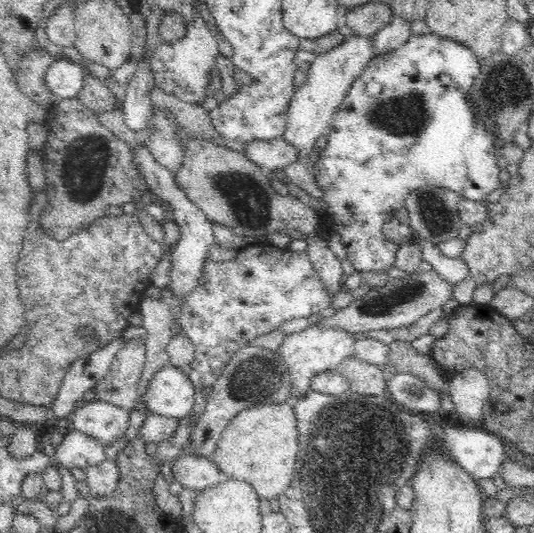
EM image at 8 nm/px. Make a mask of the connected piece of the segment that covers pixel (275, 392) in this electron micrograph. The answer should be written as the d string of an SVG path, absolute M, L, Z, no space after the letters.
M247 344L234 352L211 388L212 391L206 396L205 410L191 432L191 445L193 445L191 449L200 457L207 458L211 458L212 452L216 449L223 429L229 426L230 420L233 420L239 412L253 406L292 401L293 385L289 367L281 359L279 350Z

